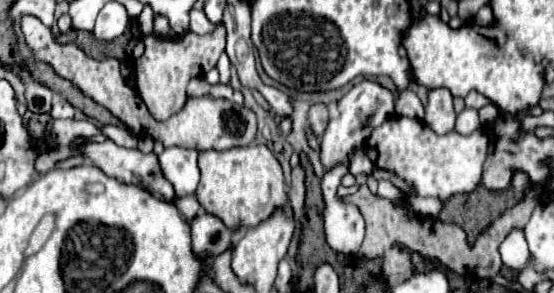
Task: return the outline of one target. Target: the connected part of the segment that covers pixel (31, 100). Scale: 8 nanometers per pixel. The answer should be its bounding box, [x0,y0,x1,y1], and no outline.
[17,68,53,112]

